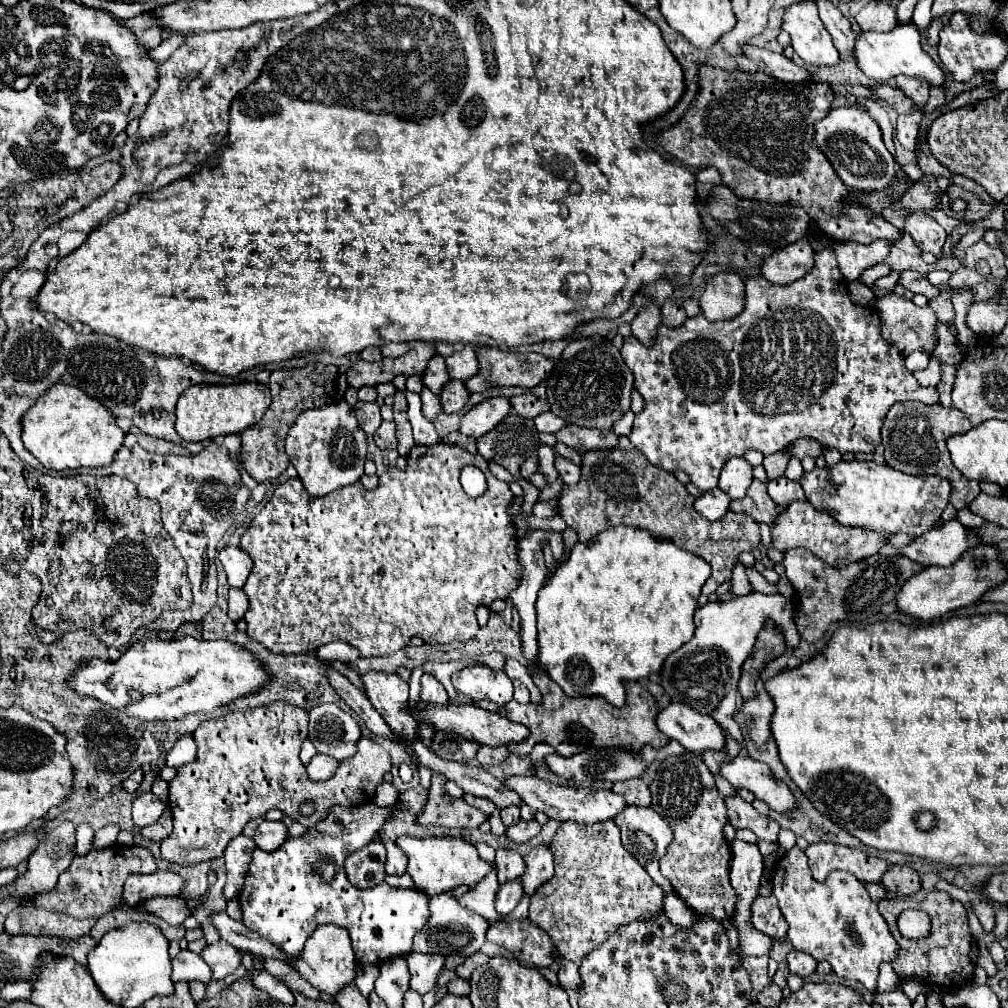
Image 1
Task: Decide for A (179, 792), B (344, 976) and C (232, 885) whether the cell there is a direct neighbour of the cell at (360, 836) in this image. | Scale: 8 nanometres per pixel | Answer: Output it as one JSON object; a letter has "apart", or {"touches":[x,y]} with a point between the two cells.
{"A":{"touches":[339,804]},"B":{"touches":[341,928]},"C":{"touches":[246,872]}}

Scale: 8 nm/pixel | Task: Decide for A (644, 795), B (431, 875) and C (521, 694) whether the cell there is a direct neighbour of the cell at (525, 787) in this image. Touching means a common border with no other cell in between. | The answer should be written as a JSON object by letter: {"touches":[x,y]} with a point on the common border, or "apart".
{"A":{"touches":[620,795]},"B":"apart","C":"apart"}

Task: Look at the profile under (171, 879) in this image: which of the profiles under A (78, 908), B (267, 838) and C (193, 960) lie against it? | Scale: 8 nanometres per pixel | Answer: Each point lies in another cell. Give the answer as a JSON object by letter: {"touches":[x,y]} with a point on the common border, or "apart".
{"A":{"touches":[129,875]},"B":"apart","C":"apart"}

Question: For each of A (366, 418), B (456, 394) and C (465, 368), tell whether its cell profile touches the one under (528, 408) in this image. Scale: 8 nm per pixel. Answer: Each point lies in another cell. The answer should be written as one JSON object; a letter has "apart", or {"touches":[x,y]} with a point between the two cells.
{"A":"apart","B":"apart","C":"apart"}

